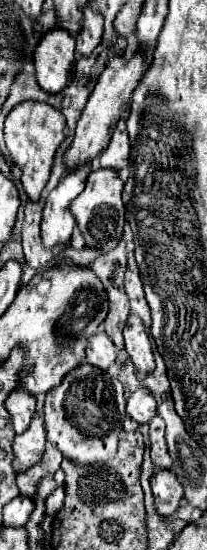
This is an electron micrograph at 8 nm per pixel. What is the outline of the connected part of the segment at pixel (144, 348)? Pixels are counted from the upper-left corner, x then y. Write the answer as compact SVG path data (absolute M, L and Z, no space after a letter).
M135 314L129 316L127 326L123 330L123 336L125 336L125 350L131 356L135 368L143 374L149 374L155 366L155 360L153 360L149 334L145 332L139 316L135 316Z

